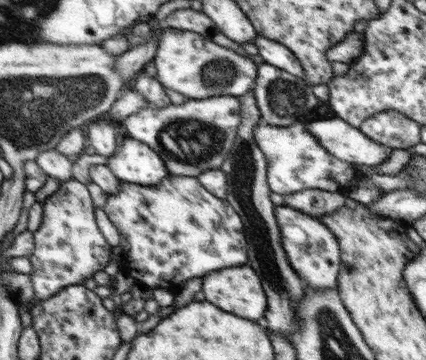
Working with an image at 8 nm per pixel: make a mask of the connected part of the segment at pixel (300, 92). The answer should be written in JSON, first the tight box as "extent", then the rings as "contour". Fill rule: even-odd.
{"extent":[254,62,318,127],"contour":[[[260,62],[258,69],[257,85],[254,87],[257,107],[261,111],[261,117],[268,125],[288,127],[294,125],[294,121],[306,119],[306,114],[318,105],[318,99],[313,95],[313,87],[308,86],[303,79],[299,79],[286,71],[282,71]]]}

